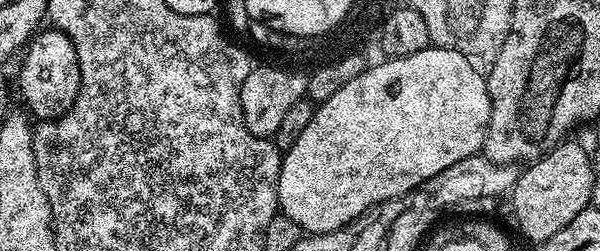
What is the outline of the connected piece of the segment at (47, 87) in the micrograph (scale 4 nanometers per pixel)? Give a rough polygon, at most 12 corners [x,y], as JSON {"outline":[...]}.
{"outline":[[45,27],[17,73],[24,108],[56,121],[79,95],[67,34]]}

